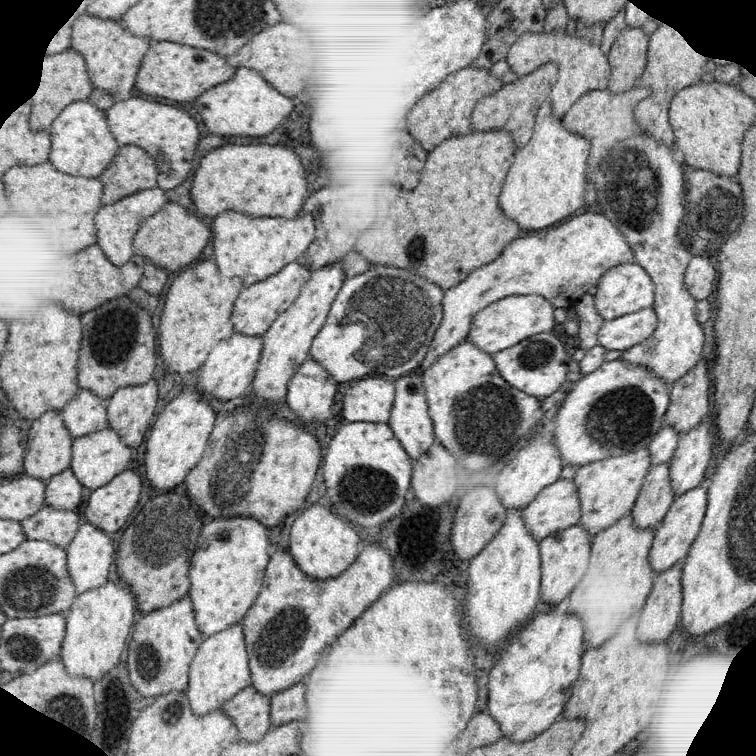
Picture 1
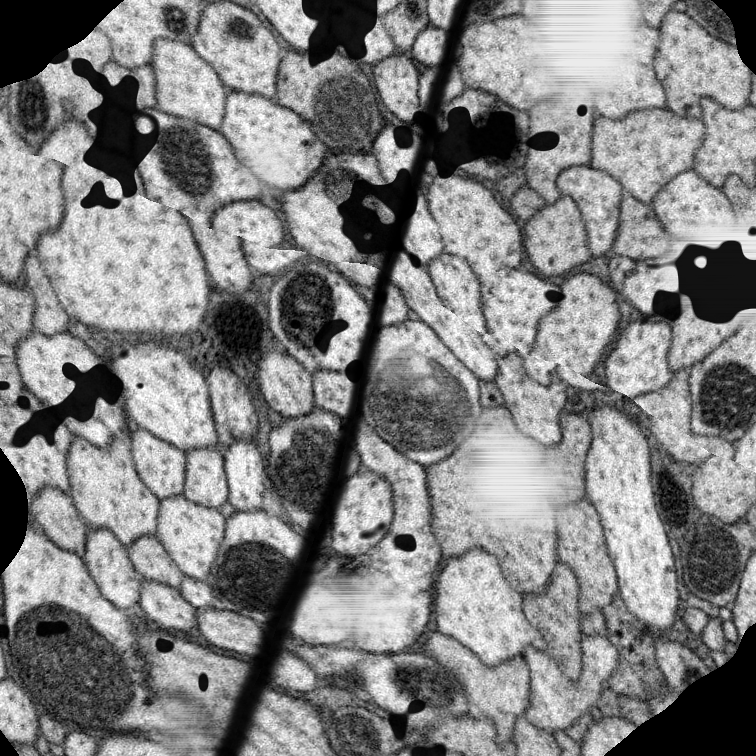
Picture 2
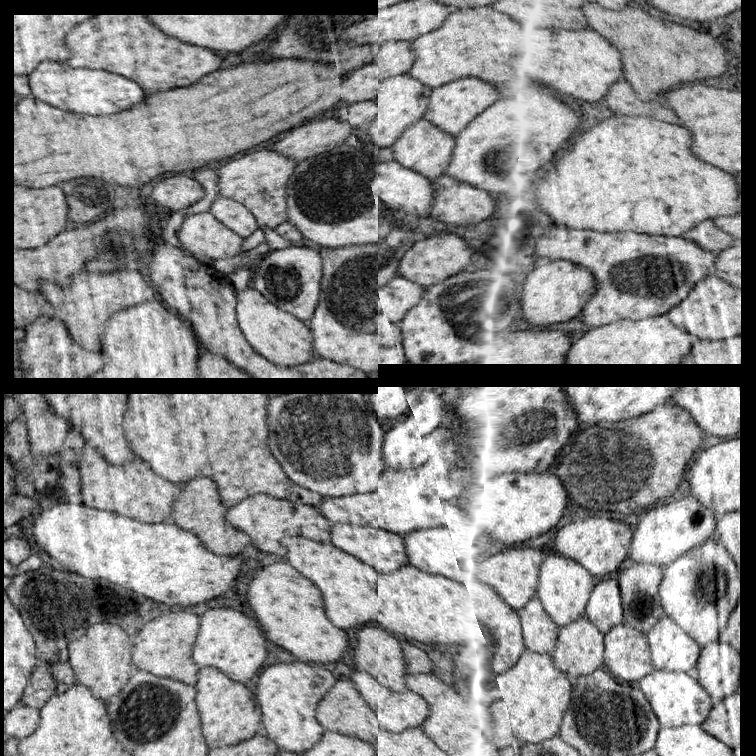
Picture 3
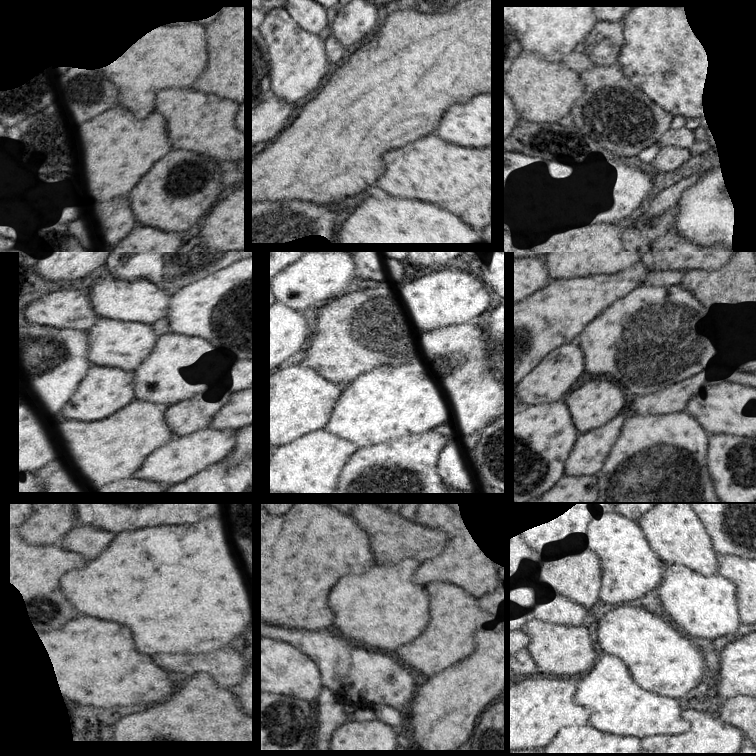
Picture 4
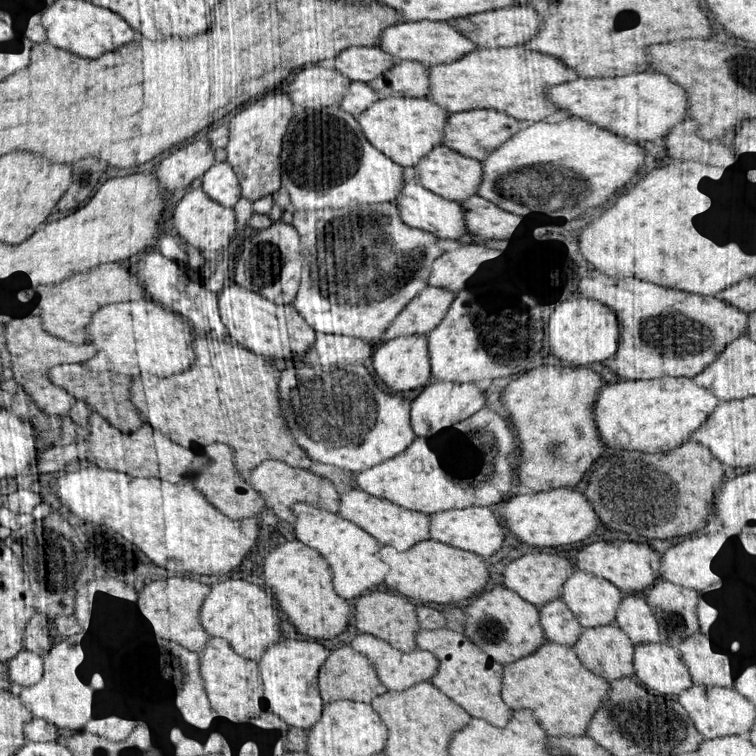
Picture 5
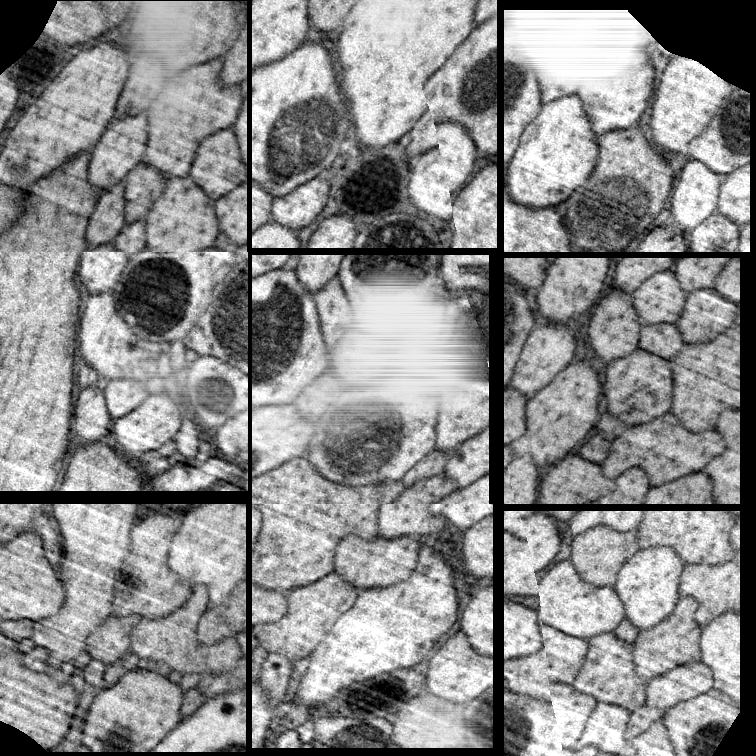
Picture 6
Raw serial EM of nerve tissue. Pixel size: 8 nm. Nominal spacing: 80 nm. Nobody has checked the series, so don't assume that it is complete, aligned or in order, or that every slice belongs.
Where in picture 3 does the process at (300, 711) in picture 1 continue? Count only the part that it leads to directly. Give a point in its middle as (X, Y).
(707, 234)

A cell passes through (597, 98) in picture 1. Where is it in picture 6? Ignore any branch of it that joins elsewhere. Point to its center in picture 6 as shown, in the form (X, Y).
(147, 585)

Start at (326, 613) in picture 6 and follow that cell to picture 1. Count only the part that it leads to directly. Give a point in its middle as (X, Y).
(446, 111)

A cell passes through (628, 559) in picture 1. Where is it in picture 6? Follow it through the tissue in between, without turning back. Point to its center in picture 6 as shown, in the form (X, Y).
(192, 105)

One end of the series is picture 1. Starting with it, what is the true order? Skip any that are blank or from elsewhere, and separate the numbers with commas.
1, 2, 3, 4, 5, 6

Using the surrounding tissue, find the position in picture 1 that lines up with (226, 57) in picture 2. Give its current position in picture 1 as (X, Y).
(174, 661)

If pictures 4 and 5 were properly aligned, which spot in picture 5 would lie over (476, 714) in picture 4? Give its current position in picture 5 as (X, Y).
(87, 208)

